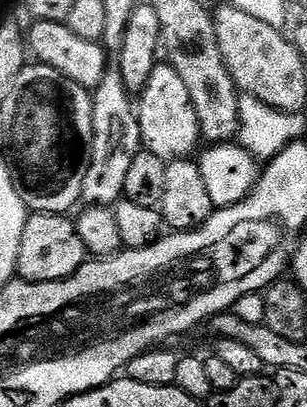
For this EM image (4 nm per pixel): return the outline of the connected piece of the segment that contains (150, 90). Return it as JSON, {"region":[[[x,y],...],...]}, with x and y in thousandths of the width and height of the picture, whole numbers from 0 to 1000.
{"region":[[[518,152],[495,172],[482,206],[450,246],[450,302],[472,366],[544,398],[622,386],[655,346],[648,295],[625,236],[586,182],[550,155]]]}

